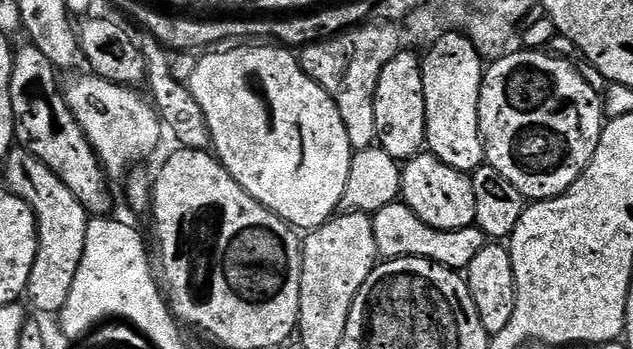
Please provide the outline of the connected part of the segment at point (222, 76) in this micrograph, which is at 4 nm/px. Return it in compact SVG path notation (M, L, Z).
M236 45L233 47L236 47L233 51L216 49L211 53L201 54L197 58L194 73L187 81L188 88L194 93L194 101L198 101L198 105L202 105L202 113L206 113L206 125L210 125L210 137L212 138L211 150L221 165L228 170L230 177L234 177L234 181L238 181L238 185L242 185L242 189L246 189L246 193L250 193L250 197L254 197L254 201L258 201L266 209L270 209L289 227L293 229L321 227L323 223L327 223L337 214L338 208L343 204L346 177L350 177L352 168L354 152L350 145L350 137L346 137L346 125L342 125L342 113L338 113L338 105L334 105L330 93L326 93L326 89L322 89L322 85L318 85L300 68L300 60L291 50L280 45Z

